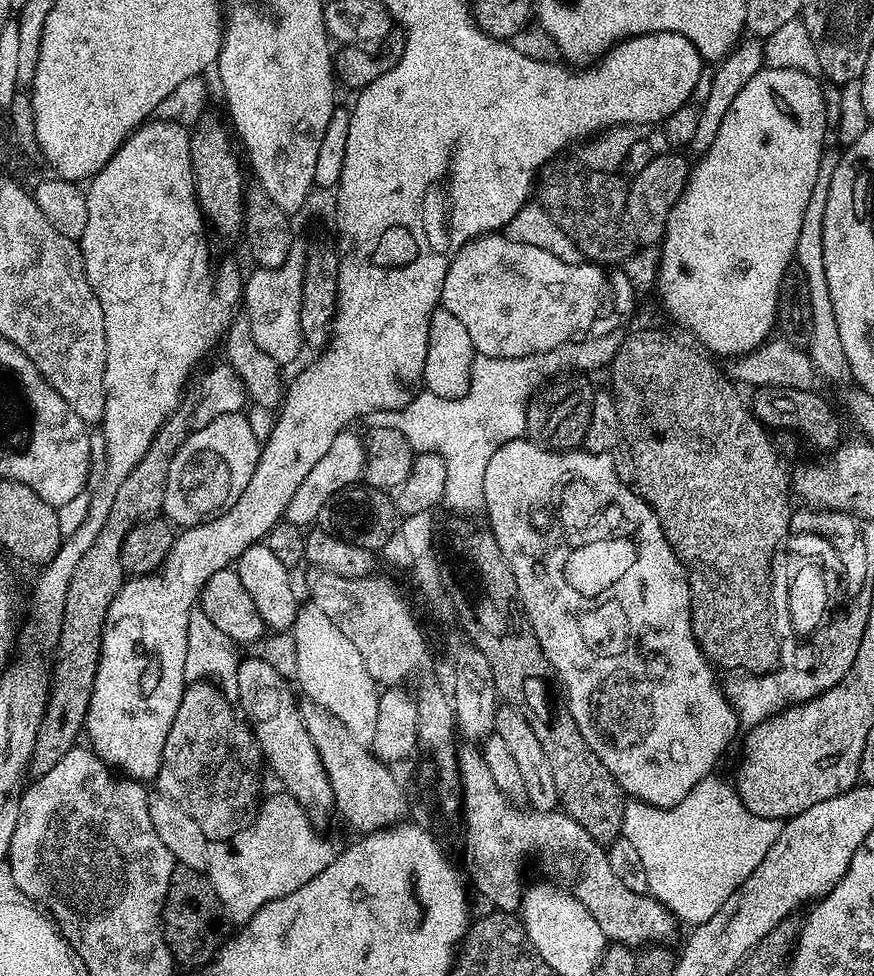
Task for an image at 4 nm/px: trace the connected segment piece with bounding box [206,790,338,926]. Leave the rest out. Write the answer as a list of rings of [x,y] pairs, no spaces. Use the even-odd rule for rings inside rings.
[[[276,790],[273,796],[265,795],[257,811],[256,818],[246,830],[234,834],[229,840],[213,840],[206,850],[206,875],[216,891],[219,907],[236,923],[243,926],[249,918],[266,902],[274,902],[294,890],[298,886],[306,886],[310,878],[322,874],[326,866],[335,858],[338,851],[324,836],[319,836],[317,825],[308,819],[308,815],[300,809],[298,802],[283,790]]]

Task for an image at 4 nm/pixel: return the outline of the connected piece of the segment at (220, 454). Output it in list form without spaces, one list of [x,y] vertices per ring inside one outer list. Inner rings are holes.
[[[243,411],[222,414],[208,426],[189,431],[186,442],[182,442],[182,446],[176,451],[170,462],[163,515],[181,529],[193,528],[220,516],[227,508],[234,506],[234,502],[238,502],[238,498],[242,498],[242,490],[246,490],[246,482],[250,482],[250,474],[254,474],[256,469],[261,447],[262,442],[257,439],[248,417]]]

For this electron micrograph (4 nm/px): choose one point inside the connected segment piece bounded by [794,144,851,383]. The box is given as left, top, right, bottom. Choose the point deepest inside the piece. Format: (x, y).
(825, 349)

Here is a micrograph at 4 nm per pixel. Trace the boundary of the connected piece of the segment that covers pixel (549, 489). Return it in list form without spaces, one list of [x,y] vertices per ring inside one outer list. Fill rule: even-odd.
[[[521,438],[498,446],[498,450],[494,450],[494,458],[490,458],[490,463],[486,466],[484,512],[488,516],[487,527],[491,528],[514,574],[514,582],[518,582],[518,594],[524,612],[546,654],[582,738],[629,797],[653,804],[655,808],[673,808],[700,780],[713,775],[715,768],[712,767],[719,762],[720,755],[736,736],[738,721],[718,676],[716,680],[717,673],[713,665],[702,654],[692,633],[692,591],[688,585],[688,574],[670,546],[656,511],[640,497],[635,487],[618,478],[612,457],[607,452],[551,452],[539,448],[527,438]]]

